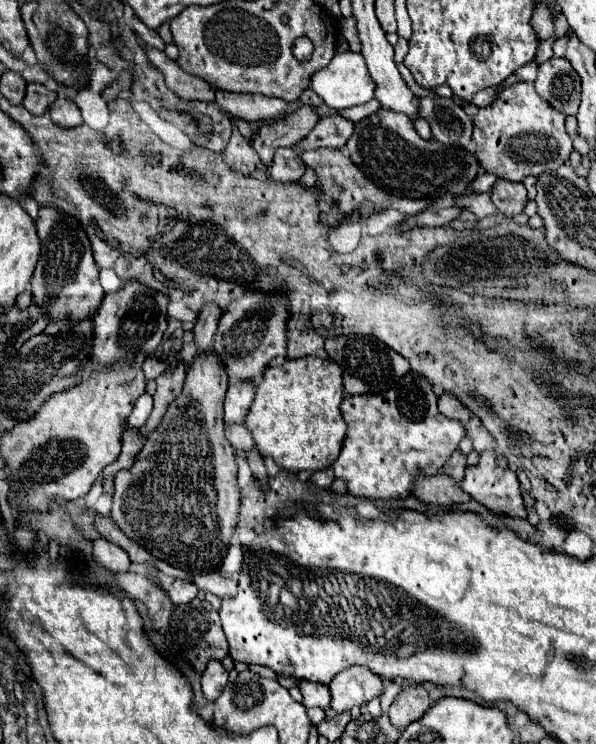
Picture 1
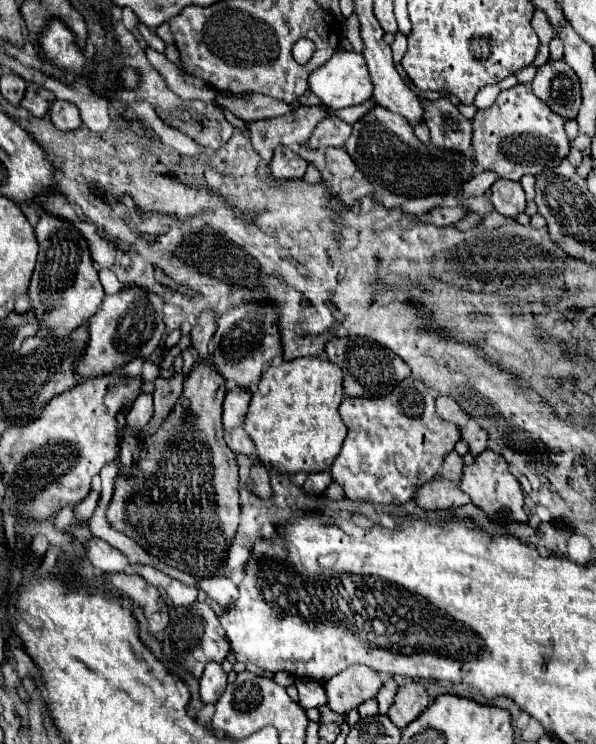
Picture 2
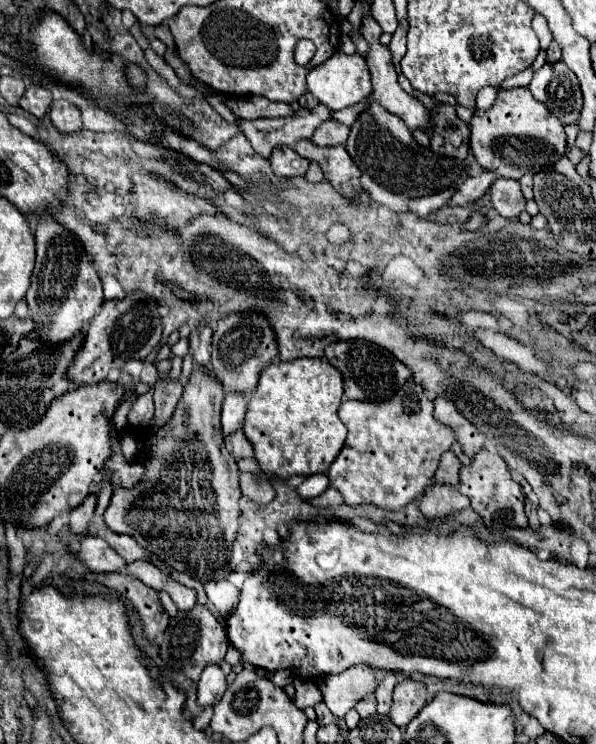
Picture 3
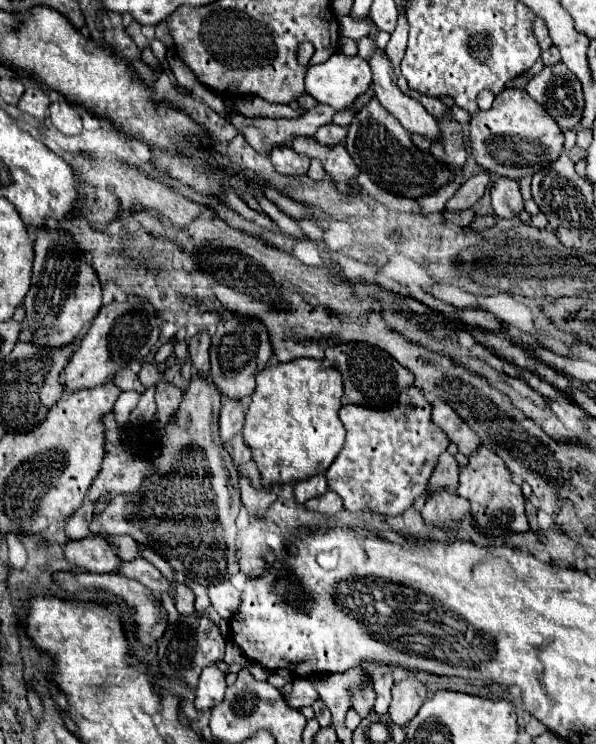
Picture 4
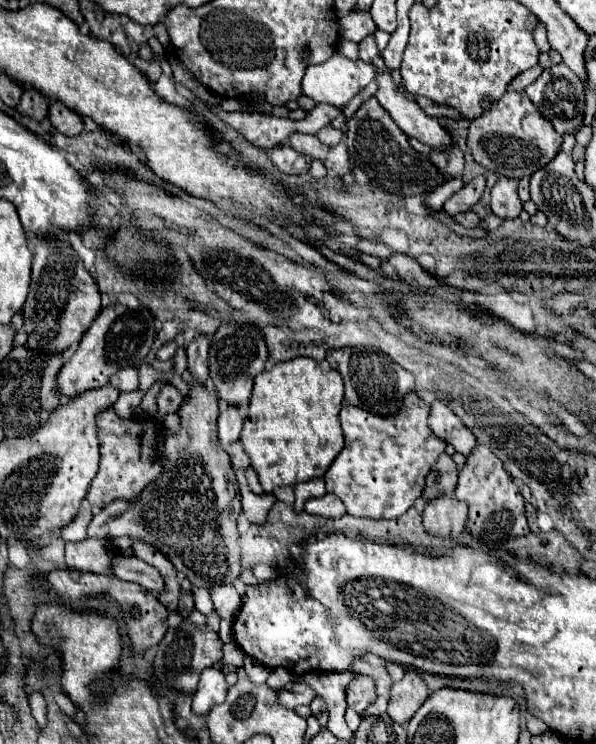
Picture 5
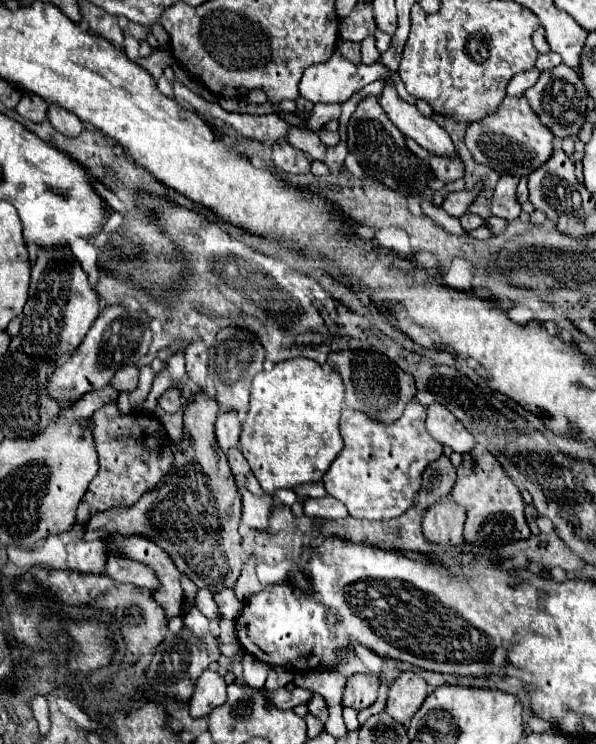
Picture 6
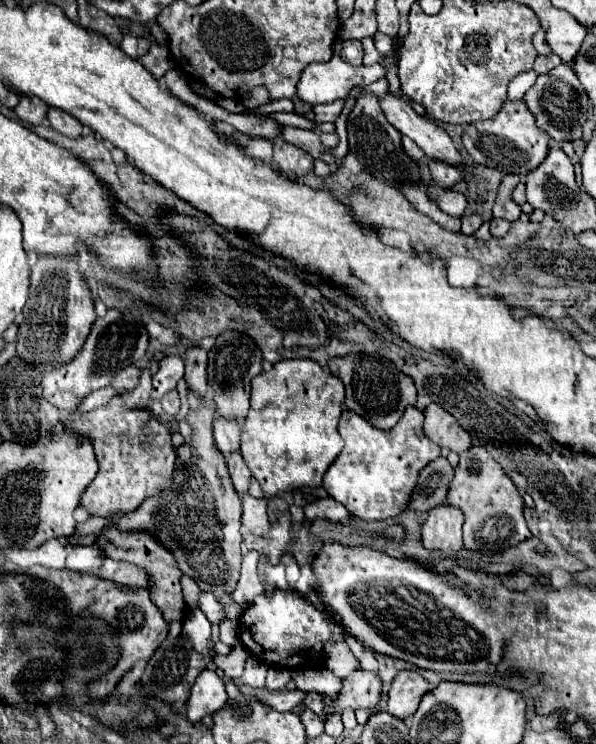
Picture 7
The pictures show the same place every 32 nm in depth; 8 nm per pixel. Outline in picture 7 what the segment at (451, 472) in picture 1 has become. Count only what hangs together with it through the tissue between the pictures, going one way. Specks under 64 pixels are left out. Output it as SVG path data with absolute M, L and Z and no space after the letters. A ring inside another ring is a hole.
M436 458L432 464L428 464L428 468L420 472L418 488L410 500L410 510L428 512L428 508L442 504L446 500L452 478L454 468L448 464L446 458Z

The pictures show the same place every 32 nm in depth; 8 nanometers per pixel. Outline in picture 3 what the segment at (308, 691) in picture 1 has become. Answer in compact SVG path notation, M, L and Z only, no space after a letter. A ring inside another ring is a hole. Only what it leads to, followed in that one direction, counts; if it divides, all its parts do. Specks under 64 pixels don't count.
M294 680L294 688L296 688L294 704L298 708L316 706L322 702L322 692L314 680Z

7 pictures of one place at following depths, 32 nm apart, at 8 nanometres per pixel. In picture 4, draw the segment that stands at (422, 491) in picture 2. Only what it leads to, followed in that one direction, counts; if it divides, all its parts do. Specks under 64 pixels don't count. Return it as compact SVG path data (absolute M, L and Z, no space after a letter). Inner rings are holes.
M446 488L434 490L426 494L426 500L422 504L422 518L426 524L438 524L438 526L450 526L460 522L460 518L470 510L470 502L456 492L448 492Z

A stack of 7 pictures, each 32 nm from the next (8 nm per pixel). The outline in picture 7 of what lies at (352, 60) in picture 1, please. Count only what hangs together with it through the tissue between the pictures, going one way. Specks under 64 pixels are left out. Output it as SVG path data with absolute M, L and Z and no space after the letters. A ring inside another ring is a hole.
M334 54L332 60L324 62L324 64L306 66L306 70L302 72L302 78L298 82L298 98L302 98L304 102L310 102L310 104L326 104L326 102L334 102L334 100L344 100L350 96L350 92L354 88L364 88L384 76L386 76L386 70L382 64L352 66L352 64L344 62L338 54Z

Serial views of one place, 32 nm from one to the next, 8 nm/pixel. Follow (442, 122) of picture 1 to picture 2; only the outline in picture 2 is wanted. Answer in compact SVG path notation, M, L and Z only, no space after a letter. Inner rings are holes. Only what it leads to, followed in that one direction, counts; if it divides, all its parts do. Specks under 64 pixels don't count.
M448 98L426 100L424 120L430 128L432 144L454 152L466 152L470 146L472 122Z

